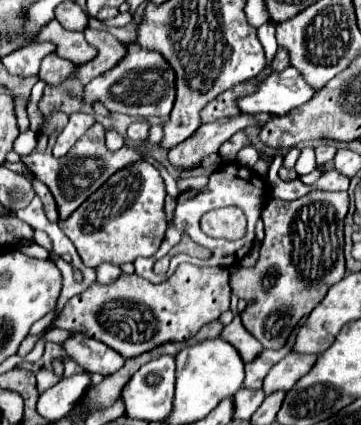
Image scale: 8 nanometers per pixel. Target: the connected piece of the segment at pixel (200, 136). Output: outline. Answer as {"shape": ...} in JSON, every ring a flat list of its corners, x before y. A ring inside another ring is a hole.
{"shape":[[240,112,234,118,220,118,212,124,202,124,200,130,196,130,196,134,188,140,184,140,184,144,176,146,170,150,168,158,170,162,178,168,184,170,184,166,198,166,202,164,202,158,208,154,218,152,218,148,236,132,248,128,248,126,264,126,268,120,272,118,272,114,244,114]]}

